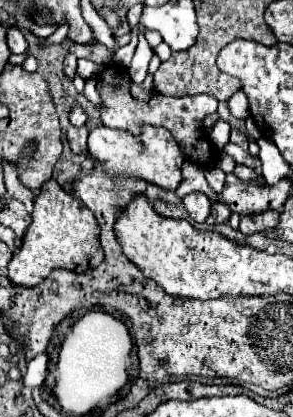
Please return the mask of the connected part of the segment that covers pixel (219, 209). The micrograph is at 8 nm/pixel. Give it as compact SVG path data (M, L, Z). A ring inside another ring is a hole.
M215 201L213 203L213 221L215 223L227 223L227 219L229 219L229 215L231 215L231 209L223 203L223 201ZM215 215L217 215L217 219L215 219Z

